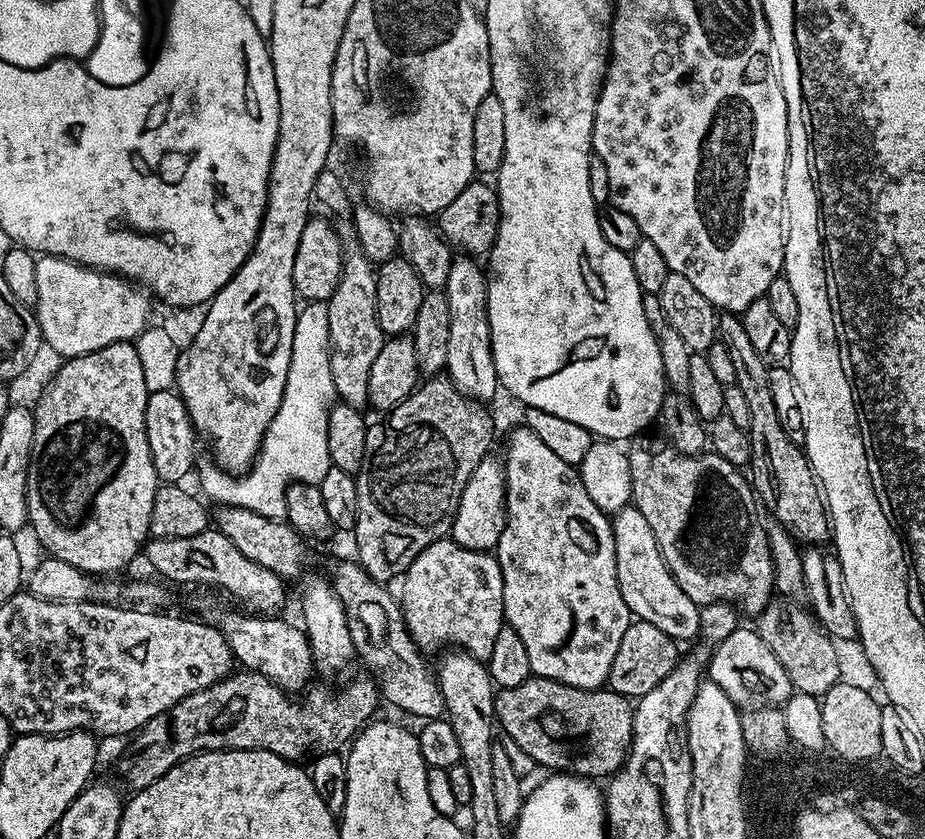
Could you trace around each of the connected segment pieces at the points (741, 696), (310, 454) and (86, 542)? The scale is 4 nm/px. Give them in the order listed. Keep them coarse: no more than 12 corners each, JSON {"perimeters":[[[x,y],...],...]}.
{"perimeters":[[[753,627],[708,658],[708,678],[741,711],[783,704],[789,674]],[[328,305],[299,309],[290,374],[255,463],[201,459],[201,493],[272,520],[331,470]],[[135,343],[61,364],[34,404],[28,524],[104,578],[158,481]]]}

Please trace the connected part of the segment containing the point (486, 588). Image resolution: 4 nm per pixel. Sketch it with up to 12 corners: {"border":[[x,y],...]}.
{"border":[[451,538],[404,571],[398,603],[421,649],[487,662],[506,627],[492,552]]}

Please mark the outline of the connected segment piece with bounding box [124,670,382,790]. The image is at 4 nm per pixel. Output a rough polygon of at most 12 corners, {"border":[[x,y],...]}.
{"border":[[233,671],[131,737],[129,789],[197,752],[340,752],[382,704],[363,675],[293,698]]}

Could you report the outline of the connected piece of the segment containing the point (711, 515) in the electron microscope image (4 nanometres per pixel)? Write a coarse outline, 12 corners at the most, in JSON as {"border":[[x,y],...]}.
{"border":[[628,452],[631,503],[696,604],[759,617],[775,570],[745,473]]}

